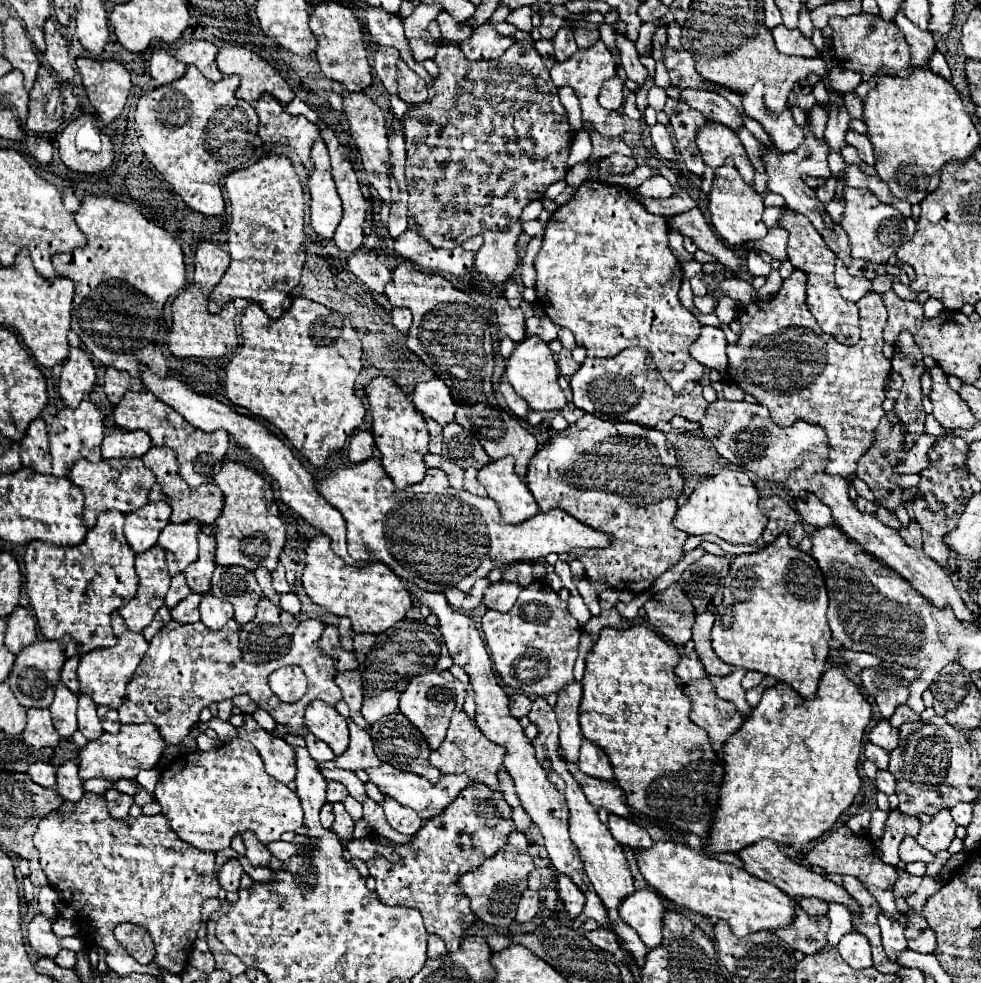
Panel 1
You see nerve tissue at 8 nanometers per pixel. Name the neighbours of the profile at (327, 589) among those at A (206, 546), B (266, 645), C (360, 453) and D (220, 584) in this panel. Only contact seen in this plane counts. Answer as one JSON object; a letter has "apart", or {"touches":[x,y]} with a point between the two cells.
{"A":"apart","B":"apart","C":"apart","D":"apart"}

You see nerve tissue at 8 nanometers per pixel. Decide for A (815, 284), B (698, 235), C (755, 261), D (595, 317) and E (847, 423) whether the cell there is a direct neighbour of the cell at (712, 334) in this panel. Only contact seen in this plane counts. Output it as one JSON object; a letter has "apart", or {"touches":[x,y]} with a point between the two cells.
{"A":"apart","B":"apart","C":"apart","D":{"touches":[692,356]},"E":{"touches":[727,359]}}

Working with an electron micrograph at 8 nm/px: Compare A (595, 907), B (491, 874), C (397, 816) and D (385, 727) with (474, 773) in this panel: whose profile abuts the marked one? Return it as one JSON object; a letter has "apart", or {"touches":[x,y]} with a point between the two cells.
{"A":{"touches":[491,741]},"B":"apart","C":"apart","D":{"touches":[433,765]}}

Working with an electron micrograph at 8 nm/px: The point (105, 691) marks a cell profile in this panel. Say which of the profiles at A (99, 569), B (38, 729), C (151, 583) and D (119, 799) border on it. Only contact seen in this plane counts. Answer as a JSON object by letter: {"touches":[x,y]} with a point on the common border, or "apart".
{"A":{"touches":[113,633]},"B":"apart","C":{"touches":[126,624]},"D":"apart"}

